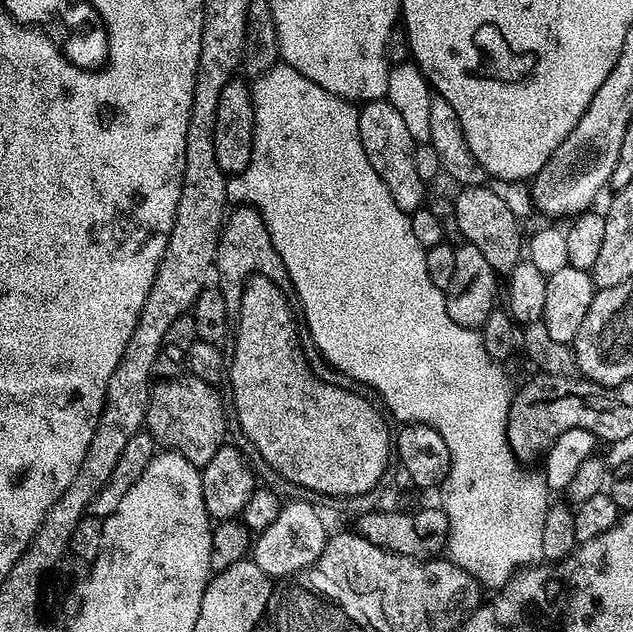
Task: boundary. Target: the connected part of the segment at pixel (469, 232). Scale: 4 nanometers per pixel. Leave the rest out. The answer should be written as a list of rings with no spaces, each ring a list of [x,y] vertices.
[[[489,185],[466,186],[459,189],[454,203],[456,209],[456,228],[461,232],[463,239],[467,243],[478,246],[482,254],[486,254],[486,262],[494,268],[497,274],[508,274],[513,267],[522,259],[522,233],[520,221],[517,214],[512,213],[512,208],[494,190],[488,188]]]

